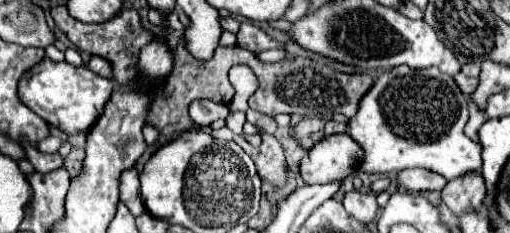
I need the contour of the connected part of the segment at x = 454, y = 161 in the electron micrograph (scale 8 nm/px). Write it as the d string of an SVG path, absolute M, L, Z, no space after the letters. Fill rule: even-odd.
M397 66L379 76L369 94L365 94L365 98L361 100L359 112L349 120L349 134L355 138L355 142L359 142L359 146L363 146L365 152L357 168L361 172L373 174L395 174L405 168L423 166L437 170L437 174L443 174L447 180L459 178L467 172L479 172L483 164L481 144L465 136L463 126L467 124L467 120L469 112L465 106L465 96L451 76L441 74L441 70L437 68L411 70L409 66Z

